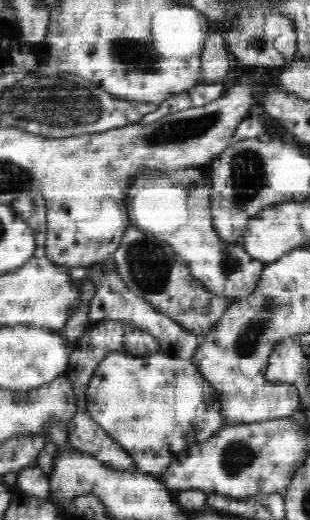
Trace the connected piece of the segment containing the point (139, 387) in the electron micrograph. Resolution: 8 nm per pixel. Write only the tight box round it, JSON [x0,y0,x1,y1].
[87,351,226,478]

